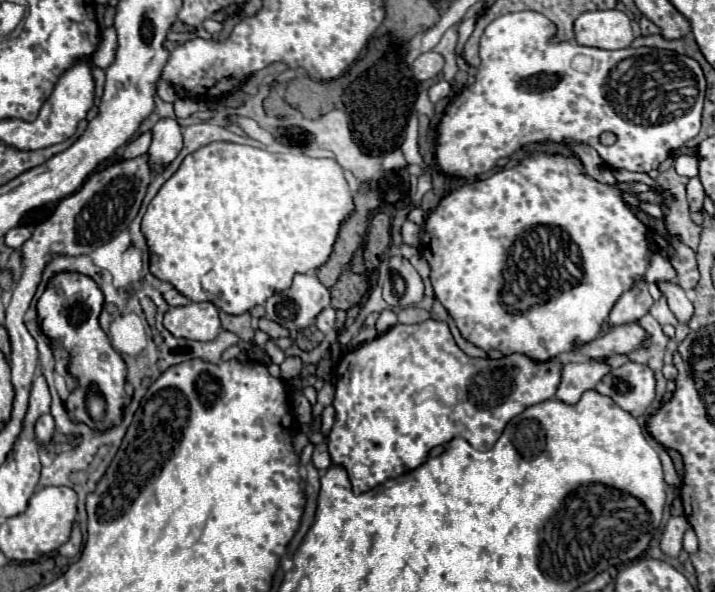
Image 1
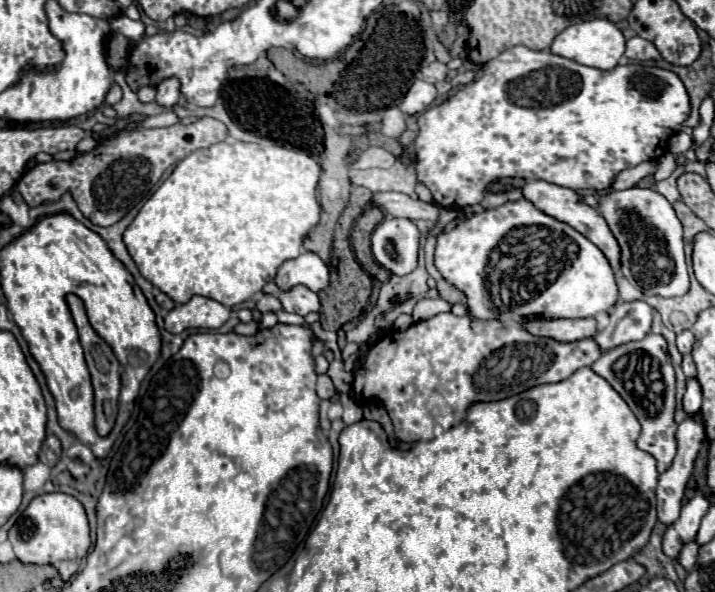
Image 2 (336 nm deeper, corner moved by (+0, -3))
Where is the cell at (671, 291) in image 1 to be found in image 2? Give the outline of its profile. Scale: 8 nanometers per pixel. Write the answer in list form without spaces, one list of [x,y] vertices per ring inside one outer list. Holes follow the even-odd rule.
[[[632,187],[632,189],[626,189],[626,191],[612,191],[612,193],[608,193],[606,197],[600,197],[600,209],[598,209],[598,211],[602,213],[602,217],[606,219],[606,223],[610,225],[610,229],[612,229],[612,233],[614,233],[614,237],[616,237],[618,243],[620,243],[620,249],[622,249],[622,275],[628,279],[630,285],[634,285],[636,289],[640,289],[644,295],[662,295],[662,297],[676,297],[676,295],[684,295],[684,293],[688,291],[690,285],[686,285],[686,281],[688,281],[688,269],[686,269],[686,261],[684,261],[682,225],[680,225],[676,213],[674,213],[672,205],[670,205],[658,191],[654,191],[654,189],[642,189],[642,187]]]

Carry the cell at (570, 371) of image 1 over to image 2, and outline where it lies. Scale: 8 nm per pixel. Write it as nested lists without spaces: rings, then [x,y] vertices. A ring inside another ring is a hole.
[[[644,301],[616,303],[610,311],[610,325],[594,335],[600,351],[606,353],[614,347],[626,345],[630,341],[640,341],[650,333],[652,307]]]

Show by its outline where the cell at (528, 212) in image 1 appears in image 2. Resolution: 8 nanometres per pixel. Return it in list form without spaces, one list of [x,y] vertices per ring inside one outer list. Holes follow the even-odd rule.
[[[524,197],[472,213],[452,231],[440,233],[436,237],[434,265],[452,287],[464,293],[464,305],[474,327],[490,319],[502,321],[504,325],[524,323],[532,317],[584,319],[612,309],[618,301],[616,279],[604,253],[574,227],[546,215]]]

